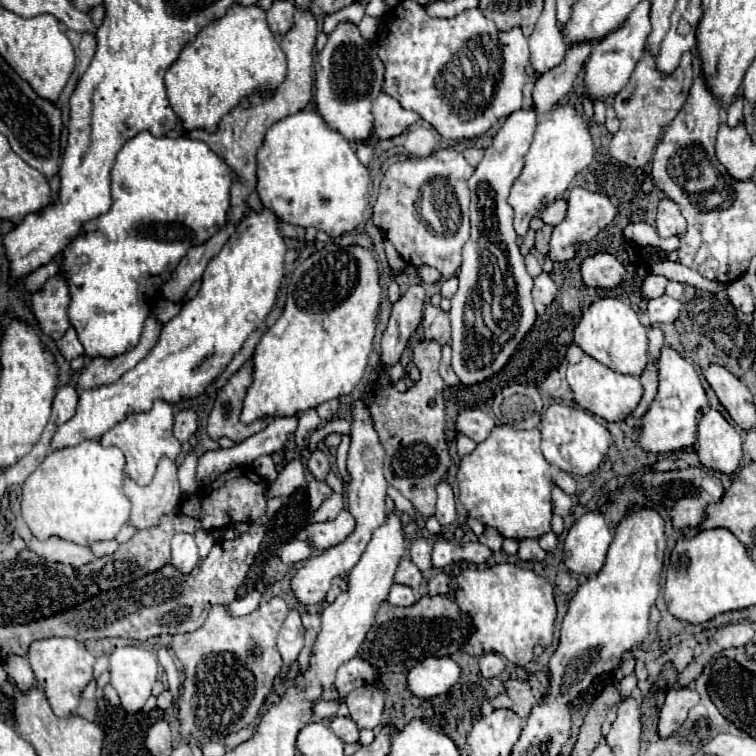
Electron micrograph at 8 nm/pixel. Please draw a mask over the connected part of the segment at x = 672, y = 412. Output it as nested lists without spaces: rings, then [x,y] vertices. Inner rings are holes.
[[[663,346],[661,356],[657,360],[659,370],[659,392],[641,418],[643,426],[639,432],[639,446],[645,452],[671,454],[681,452],[685,448],[695,448],[697,444],[697,416],[707,406],[707,396],[701,386],[697,370],[673,348]]]

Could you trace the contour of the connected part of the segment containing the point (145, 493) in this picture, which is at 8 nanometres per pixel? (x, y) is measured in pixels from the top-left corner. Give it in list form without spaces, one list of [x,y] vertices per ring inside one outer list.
[[[161,458],[151,484],[139,486],[131,478],[125,478],[123,490],[133,504],[131,524],[139,530],[157,526],[159,518],[169,514],[181,502],[177,462],[171,458]]]

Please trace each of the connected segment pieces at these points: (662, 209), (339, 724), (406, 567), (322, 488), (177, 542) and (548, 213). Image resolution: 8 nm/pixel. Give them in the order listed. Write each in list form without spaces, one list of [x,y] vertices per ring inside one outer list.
[[[663,198],[657,210],[657,232],[661,238],[681,236],[685,232],[685,218],[679,212],[679,206],[669,198]]]
[[[333,718],[331,730],[343,740],[343,742],[359,742],[359,728],[351,718]]]
[[[401,560],[399,566],[397,566],[395,582],[397,582],[397,584],[411,586],[411,588],[415,590],[415,588],[419,588],[419,584],[421,584],[421,570],[417,570],[417,566],[413,566],[411,560]]]
[[[311,480],[309,482],[309,504],[311,504],[311,510],[315,512],[319,506],[321,506],[321,502],[325,500],[325,498],[329,498],[331,496],[331,488],[325,484],[325,482],[319,482],[319,480]]]
[[[175,534],[171,540],[171,552],[173,552],[173,566],[177,566],[183,574],[189,574],[193,566],[199,560],[197,544],[191,534]]]
[[[557,200],[557,202],[549,204],[547,208],[543,208],[539,216],[541,216],[541,220],[543,220],[545,224],[557,226],[559,222],[563,222],[565,212],[567,212],[567,202],[565,202],[565,200]]]

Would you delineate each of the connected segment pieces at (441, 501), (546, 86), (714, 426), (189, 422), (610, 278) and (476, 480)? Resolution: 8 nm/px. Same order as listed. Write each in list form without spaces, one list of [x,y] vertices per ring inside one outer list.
[[[443,480],[437,486],[437,510],[435,518],[439,520],[441,526],[449,526],[451,522],[457,520],[457,510],[455,510],[455,494],[453,488],[447,480]]]
[[[579,44],[579,46],[569,46],[565,60],[555,66],[553,70],[545,72],[533,88],[533,108],[537,114],[545,114],[557,104],[561,98],[565,98],[573,90],[573,82],[587,62],[587,56],[591,52],[591,44]]]
[[[717,410],[705,412],[699,420],[697,456],[703,466],[723,474],[733,474],[741,464],[741,436]]]
[[[183,408],[175,414],[175,426],[173,426],[173,434],[179,442],[187,442],[197,430],[197,414],[191,408]]]
[[[599,252],[591,258],[585,258],[581,264],[583,282],[593,288],[615,288],[625,276],[623,264],[605,252]]]
[[[497,426],[489,434],[489,438],[461,460],[457,482],[459,482],[459,500],[465,510],[477,518],[481,524],[497,528],[505,538],[541,538],[551,530],[551,466],[541,454],[541,434],[537,428],[533,430],[513,430],[509,426]]]

